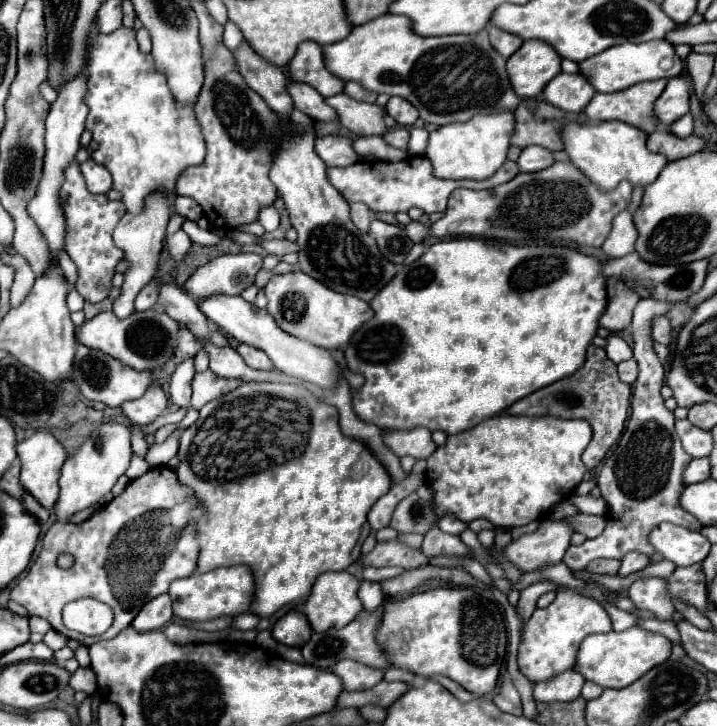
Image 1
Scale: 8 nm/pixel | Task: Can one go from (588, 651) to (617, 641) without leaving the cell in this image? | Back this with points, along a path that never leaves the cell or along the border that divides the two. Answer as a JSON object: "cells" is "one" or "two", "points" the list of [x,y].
{"cells":"one","points":[[602,645]]}

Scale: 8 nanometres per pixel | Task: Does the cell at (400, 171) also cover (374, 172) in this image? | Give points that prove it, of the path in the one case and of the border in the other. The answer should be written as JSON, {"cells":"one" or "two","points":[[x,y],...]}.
{"cells":"one","points":[[387,172]]}

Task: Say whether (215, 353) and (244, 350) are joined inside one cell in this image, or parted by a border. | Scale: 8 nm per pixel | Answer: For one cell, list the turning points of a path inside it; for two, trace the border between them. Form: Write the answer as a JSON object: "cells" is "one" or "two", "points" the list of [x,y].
{"cells":"two","points":[[237,349],[237,352],[239,352],[241,358],[243,358],[247,366],[250,366],[255,370],[275,372]]}

